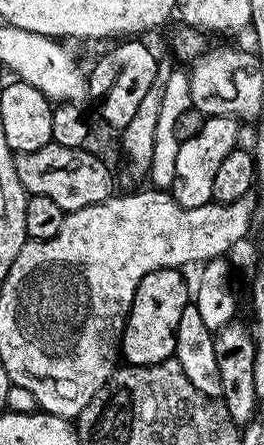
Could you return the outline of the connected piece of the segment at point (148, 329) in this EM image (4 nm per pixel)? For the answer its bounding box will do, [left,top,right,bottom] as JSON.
[120,268,192,365]

